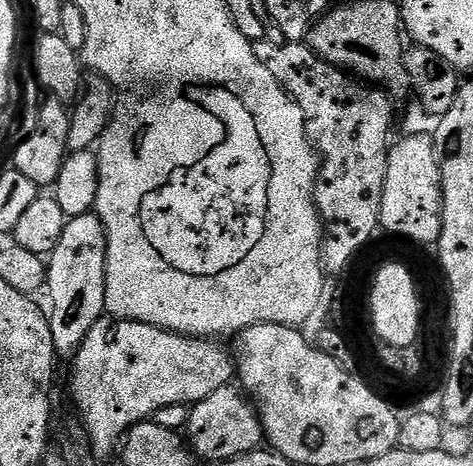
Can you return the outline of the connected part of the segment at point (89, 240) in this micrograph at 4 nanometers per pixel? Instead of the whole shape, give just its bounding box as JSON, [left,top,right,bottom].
[47,212,107,358]

